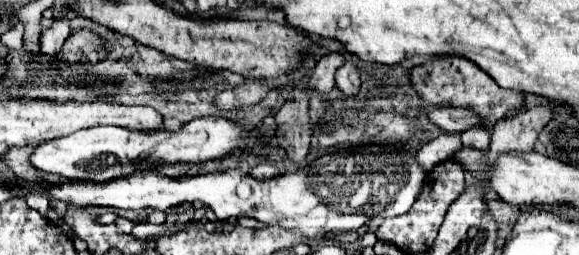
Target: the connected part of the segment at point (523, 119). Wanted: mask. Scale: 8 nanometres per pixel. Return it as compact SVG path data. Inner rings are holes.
M552 103L538 105L518 113L514 117L504 117L494 125L488 157L498 157L506 149L532 151L542 127L552 119Z

